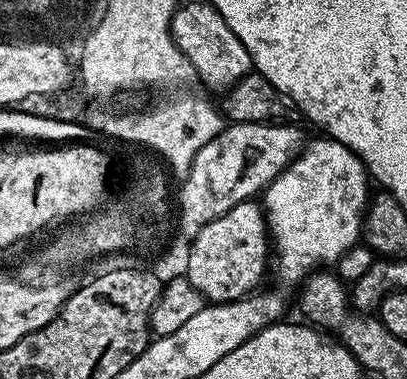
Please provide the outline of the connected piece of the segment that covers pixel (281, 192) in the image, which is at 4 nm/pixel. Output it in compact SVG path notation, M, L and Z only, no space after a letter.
M320 136L308 143L302 149L301 153L290 162L289 167L280 174L277 179L271 183L271 185L265 187L263 191L263 209L265 211L265 225L269 227L269 236L271 239L272 249L275 251L275 266L277 262L277 278L281 282L294 282L294 284L300 284L309 277L310 274L314 273L324 262L329 264L336 264L338 260L343 256L343 252L347 252L352 246L358 245L359 239L363 234L363 223L365 220L365 212L369 209L369 199L371 197L371 179L369 177L369 171L365 169L364 162L357 157L353 151L348 150L342 142L337 142L334 138L328 136Z

